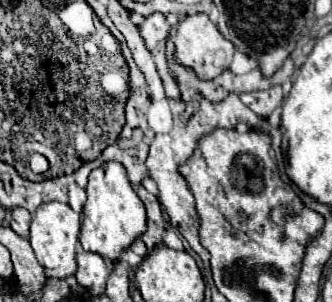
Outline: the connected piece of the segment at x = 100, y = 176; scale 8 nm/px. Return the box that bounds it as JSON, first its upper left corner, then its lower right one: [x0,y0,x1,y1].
[80,162,146,262]

